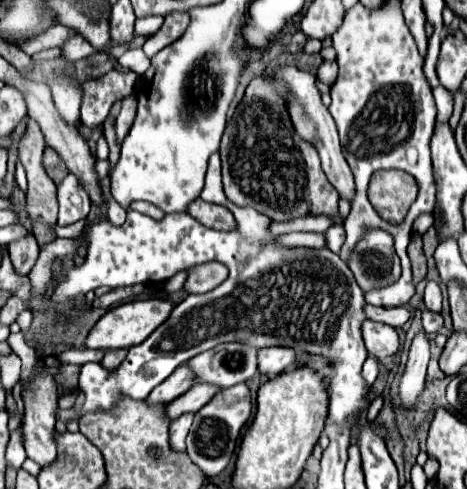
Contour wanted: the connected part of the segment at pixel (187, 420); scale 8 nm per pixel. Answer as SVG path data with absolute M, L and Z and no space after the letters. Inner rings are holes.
M192 415L180 417L180 419L170 423L170 445L172 445L172 451L180 453L186 450L186 435L189 433L190 425L192 425Z

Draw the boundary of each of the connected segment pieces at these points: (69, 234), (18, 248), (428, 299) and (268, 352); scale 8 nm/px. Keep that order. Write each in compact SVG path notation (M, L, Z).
M87 219L80 220L72 225L61 227L54 226L54 232L58 238L76 238L84 234L88 227Z
M26 235L22 239L8 243L8 253L14 269L22 275L28 275L38 259L38 241L34 235Z
M428 283L426 285L426 291L424 291L424 303L430 311L436 311L440 313L440 307L442 307L442 295L440 295L440 287L438 283Z
M266 347L258 351L258 373L260 375L280 375L296 363L296 353L288 347Z

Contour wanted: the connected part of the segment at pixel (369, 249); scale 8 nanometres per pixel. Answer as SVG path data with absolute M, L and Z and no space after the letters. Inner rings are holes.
M382 229L366 233L348 265L362 291L392 285L400 277L400 259L394 251L392 237Z

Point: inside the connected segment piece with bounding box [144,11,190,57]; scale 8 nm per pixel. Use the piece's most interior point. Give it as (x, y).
(175, 24)

